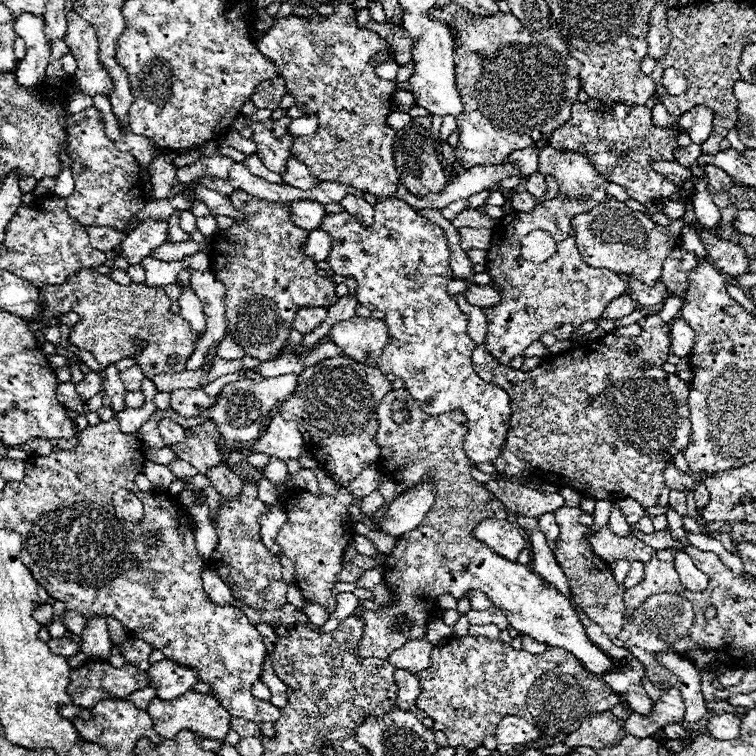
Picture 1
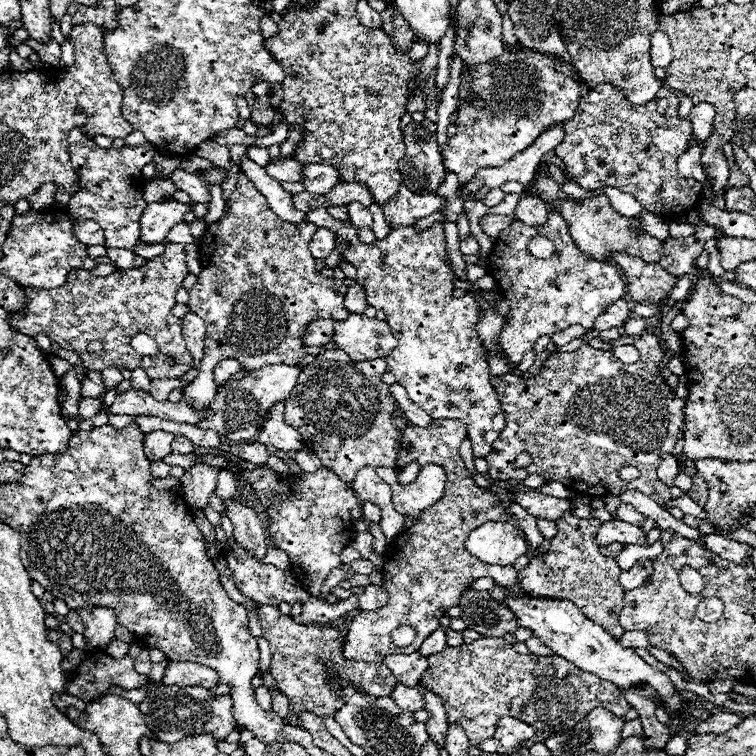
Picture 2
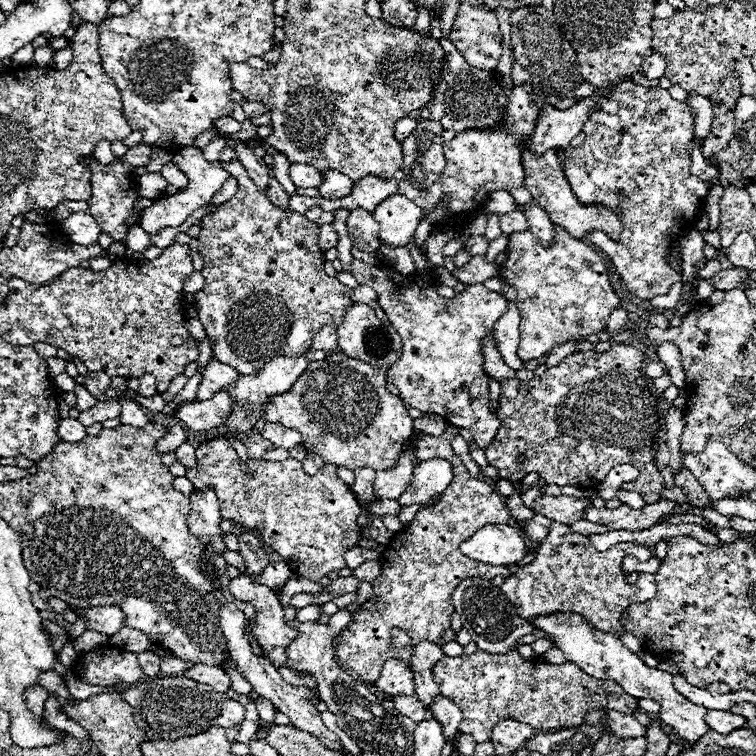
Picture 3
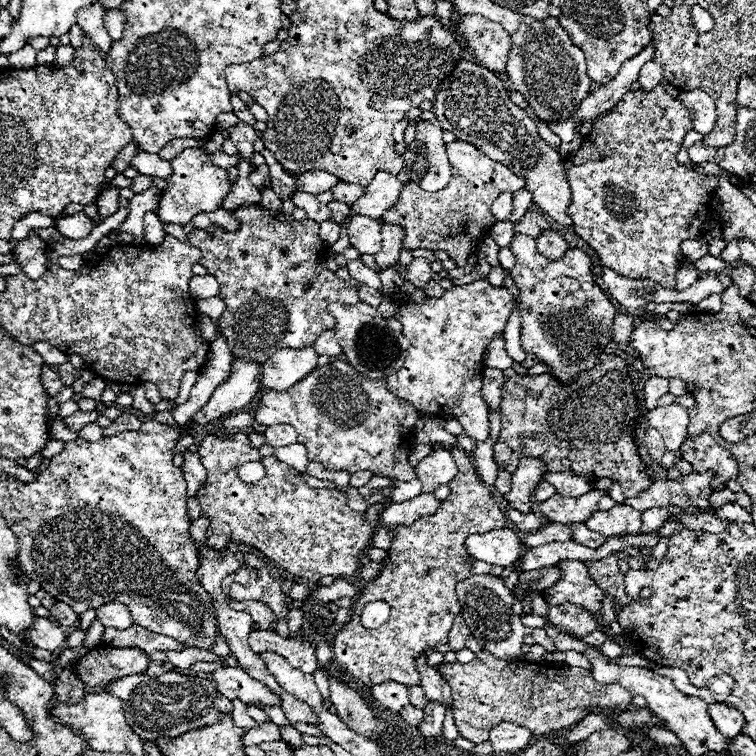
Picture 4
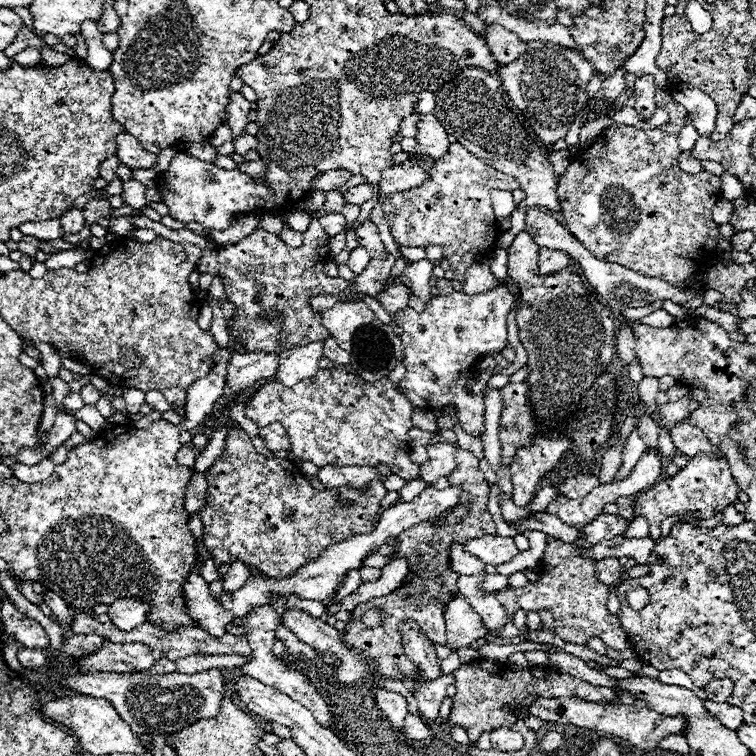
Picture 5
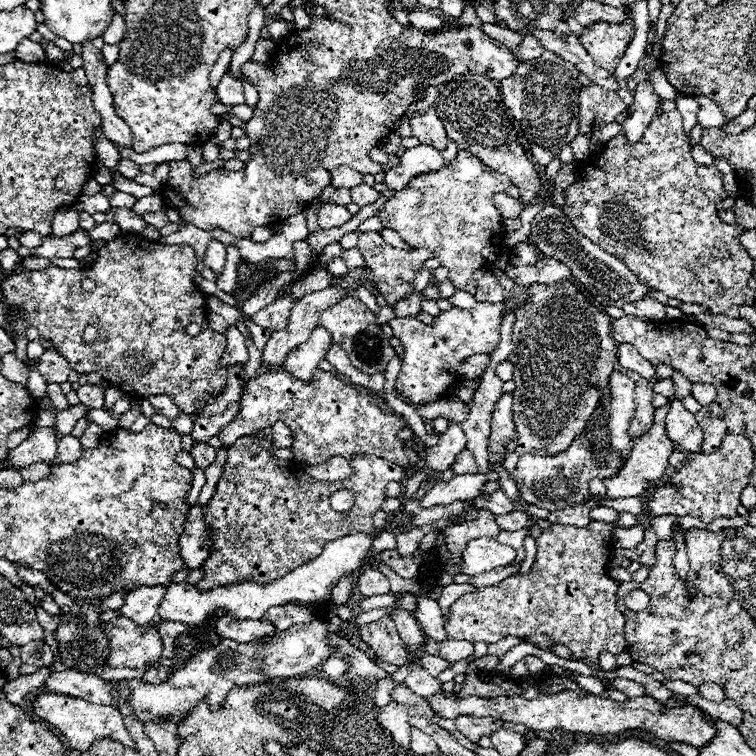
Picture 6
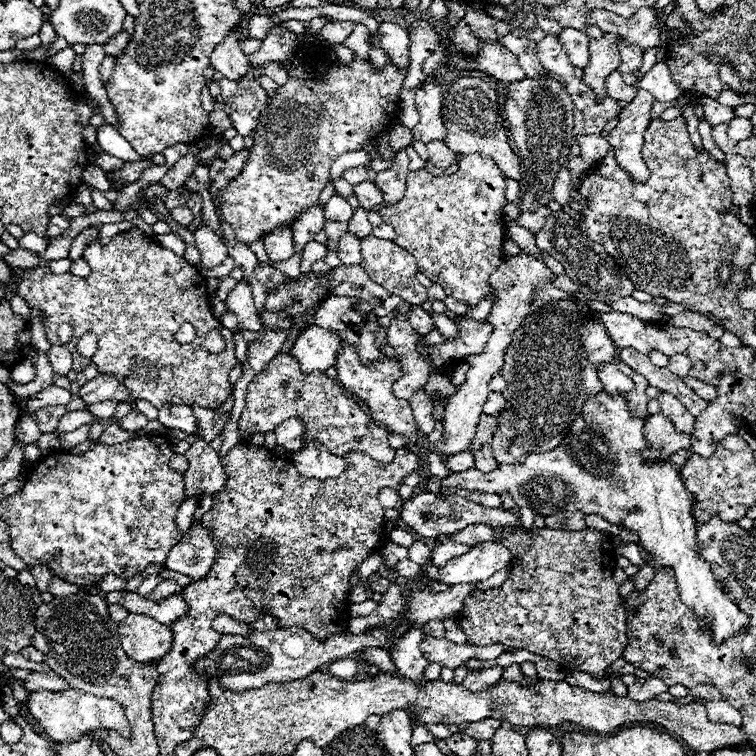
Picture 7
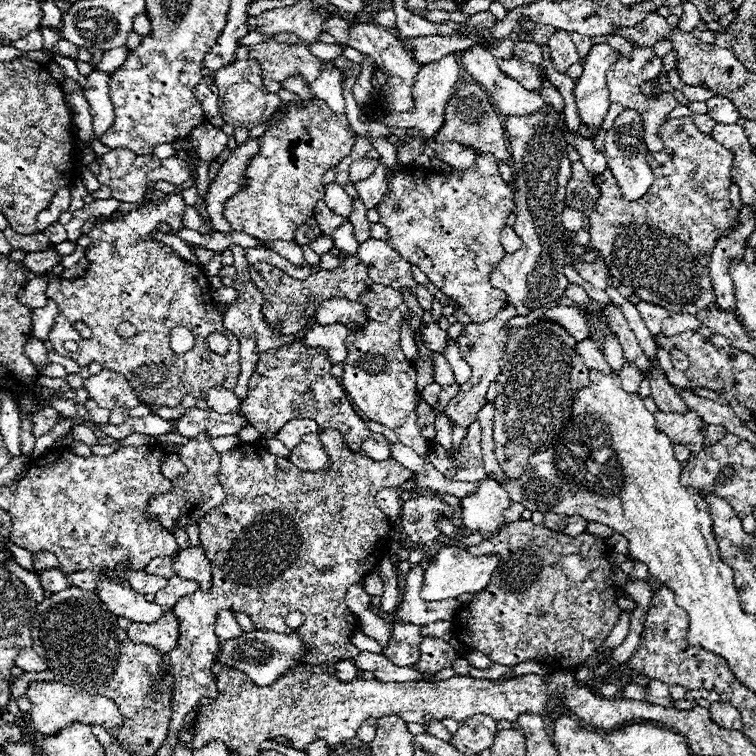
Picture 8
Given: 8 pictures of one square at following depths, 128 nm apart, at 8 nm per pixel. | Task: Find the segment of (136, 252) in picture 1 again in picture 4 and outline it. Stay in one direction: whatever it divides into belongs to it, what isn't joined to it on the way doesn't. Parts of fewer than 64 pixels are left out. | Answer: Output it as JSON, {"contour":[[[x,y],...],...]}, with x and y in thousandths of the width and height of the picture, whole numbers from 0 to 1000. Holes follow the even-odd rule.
{"contour":[[[246,196],[228,212],[228,217],[238,220],[230,220],[230,235],[222,235],[222,249],[214,251],[214,262],[206,278],[209,288],[220,296],[243,299],[265,280],[286,280],[307,249],[300,225],[278,217],[278,209],[267,196]]]}

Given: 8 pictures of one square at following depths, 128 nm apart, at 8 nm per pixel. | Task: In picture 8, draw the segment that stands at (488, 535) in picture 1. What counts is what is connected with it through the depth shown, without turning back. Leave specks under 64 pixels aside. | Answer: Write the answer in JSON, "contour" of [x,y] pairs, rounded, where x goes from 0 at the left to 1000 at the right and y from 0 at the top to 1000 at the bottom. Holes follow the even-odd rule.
{"contour":[[[601,722],[582,725],[577,733],[577,741],[561,757],[561,775],[558,775],[556,788],[563,794],[587,794],[587,791],[606,791],[614,783],[630,786],[648,772],[651,757],[659,751],[659,743],[661,743],[659,733],[624,735]]]}

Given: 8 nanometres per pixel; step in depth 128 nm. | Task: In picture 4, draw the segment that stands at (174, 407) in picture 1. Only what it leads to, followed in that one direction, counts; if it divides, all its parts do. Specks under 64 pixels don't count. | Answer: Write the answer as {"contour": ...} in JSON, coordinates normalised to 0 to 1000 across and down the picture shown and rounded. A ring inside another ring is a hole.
{"contour":[[[286,201],[286,204],[275,204],[275,206],[278,206],[278,212],[280,212],[286,220],[291,220],[291,222],[315,220],[315,214],[317,214],[315,206],[302,206],[302,204],[296,204],[296,201]],[[347,270],[317,272],[317,275],[307,278],[304,283],[317,294],[317,302],[315,302],[312,307],[299,307],[299,304],[294,304],[294,302],[288,302],[288,299],[278,299],[278,302],[272,302],[272,304],[262,304],[262,302],[259,302],[257,307],[249,310],[249,317],[251,317],[257,325],[262,325],[262,331],[267,333],[265,349],[267,349],[267,352],[275,357],[275,362],[280,362],[280,365],[288,370],[288,376],[291,376],[288,392],[296,397],[299,407],[296,407],[294,418],[286,423],[286,431],[288,431],[288,437],[291,437],[291,442],[296,444],[296,450],[302,452],[302,460],[304,460],[304,466],[307,466],[310,474],[323,474],[323,476],[328,476],[328,479],[349,481],[354,474],[360,474],[360,471],[362,471],[368,463],[373,463],[373,460],[405,460],[405,458],[410,458],[429,437],[437,437],[437,434],[444,431],[442,418],[434,413],[434,405],[437,405],[437,402],[442,402],[442,399],[474,402],[474,399],[476,399],[474,384],[471,384],[468,378],[460,378],[460,373],[450,370],[442,360],[437,360],[437,357],[433,357],[431,352],[429,352],[433,336],[426,336],[430,332],[430,327],[426,325],[426,320],[421,317],[421,294],[407,291],[407,288],[399,291],[399,294],[394,294],[394,291],[389,291],[386,286],[384,286],[384,288],[376,286],[370,278],[352,278]]]}

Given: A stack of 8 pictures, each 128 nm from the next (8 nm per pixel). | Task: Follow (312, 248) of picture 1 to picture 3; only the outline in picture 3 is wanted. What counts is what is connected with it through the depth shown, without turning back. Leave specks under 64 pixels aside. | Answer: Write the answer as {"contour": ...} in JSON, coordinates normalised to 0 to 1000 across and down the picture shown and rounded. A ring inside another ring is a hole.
{"contour":[[[426,296],[423,307],[421,307],[421,325],[423,325],[423,331],[431,333],[431,331],[442,328],[444,320],[447,320],[447,310],[442,307],[439,296]]]}

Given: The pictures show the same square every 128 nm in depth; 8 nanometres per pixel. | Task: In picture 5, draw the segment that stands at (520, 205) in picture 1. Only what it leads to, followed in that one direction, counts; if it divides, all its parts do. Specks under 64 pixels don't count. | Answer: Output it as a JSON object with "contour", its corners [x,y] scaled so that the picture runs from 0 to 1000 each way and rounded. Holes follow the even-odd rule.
{"contour":[[[714,328],[714,344],[712,344],[712,354],[714,362],[728,362],[728,360],[738,360],[746,352],[754,349],[754,339],[746,336],[743,331],[728,331],[728,328]]]}

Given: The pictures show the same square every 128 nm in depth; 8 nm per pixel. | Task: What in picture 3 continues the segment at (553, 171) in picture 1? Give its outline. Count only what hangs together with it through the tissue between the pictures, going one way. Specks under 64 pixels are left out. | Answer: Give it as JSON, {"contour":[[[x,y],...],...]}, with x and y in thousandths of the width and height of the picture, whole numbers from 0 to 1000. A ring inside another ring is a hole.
{"contour":[[[735,299],[735,320],[725,331],[714,325],[714,317],[709,312],[698,312],[698,304],[675,310],[669,347],[667,352],[661,352],[661,365],[685,386],[683,402],[690,415],[690,429],[688,429],[688,455],[683,468],[690,476],[722,471],[728,460],[751,452],[757,447],[796,439],[802,434],[802,423],[807,413],[820,405],[820,394],[815,392],[804,370],[804,357],[799,344],[780,325],[757,315],[743,299]]]}

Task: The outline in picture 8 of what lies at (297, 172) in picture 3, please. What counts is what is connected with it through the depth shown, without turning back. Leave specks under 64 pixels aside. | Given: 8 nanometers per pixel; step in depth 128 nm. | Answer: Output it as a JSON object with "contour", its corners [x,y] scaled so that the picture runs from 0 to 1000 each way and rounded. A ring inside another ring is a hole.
{"contour":[[[484,209],[468,212],[468,214],[463,217],[463,241],[474,241],[474,238],[487,235],[487,230],[495,228],[497,217],[500,217],[497,212],[484,212]]]}

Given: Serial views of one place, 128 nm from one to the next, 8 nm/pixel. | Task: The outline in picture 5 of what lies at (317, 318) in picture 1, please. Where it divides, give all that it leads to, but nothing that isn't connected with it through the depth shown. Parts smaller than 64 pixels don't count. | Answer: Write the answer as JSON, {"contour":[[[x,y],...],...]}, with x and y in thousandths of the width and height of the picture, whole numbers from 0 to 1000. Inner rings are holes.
{"contour":[[[442,447],[429,450],[429,474],[447,479],[447,481],[460,481],[460,466],[452,463]]]}

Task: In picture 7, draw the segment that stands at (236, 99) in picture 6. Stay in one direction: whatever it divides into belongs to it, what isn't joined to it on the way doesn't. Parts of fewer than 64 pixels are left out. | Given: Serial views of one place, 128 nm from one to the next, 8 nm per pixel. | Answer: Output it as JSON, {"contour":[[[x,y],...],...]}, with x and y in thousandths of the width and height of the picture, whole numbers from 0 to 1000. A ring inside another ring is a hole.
{"contour":[[[310,37],[299,53],[294,58],[288,58],[288,63],[283,66],[283,71],[278,74],[278,87],[288,95],[294,95],[296,103],[315,108],[317,103],[325,101],[325,95],[333,90],[331,77],[317,66],[317,56],[315,56],[315,37]],[[349,82],[347,93],[352,101],[357,101],[365,111],[376,111],[381,106],[381,95],[370,82]]]}

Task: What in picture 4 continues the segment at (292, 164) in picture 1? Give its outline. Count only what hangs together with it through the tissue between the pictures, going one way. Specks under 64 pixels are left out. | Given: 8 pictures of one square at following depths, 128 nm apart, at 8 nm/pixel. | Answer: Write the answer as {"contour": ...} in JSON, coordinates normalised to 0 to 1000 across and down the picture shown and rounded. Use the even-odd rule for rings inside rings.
{"contour":[[[452,238],[439,249],[439,259],[442,259],[442,265],[447,265],[447,267],[452,267],[452,270],[471,267],[479,257],[481,257],[481,246],[460,243],[460,241],[452,241]]]}

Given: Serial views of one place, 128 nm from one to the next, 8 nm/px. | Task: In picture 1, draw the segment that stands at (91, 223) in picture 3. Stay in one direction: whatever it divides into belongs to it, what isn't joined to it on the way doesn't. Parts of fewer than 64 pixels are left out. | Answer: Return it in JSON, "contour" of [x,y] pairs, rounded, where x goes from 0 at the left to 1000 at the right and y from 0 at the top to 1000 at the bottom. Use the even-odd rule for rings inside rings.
{"contour":[[[116,299],[116,312],[119,312],[119,323],[135,333],[146,333],[151,331],[164,315],[167,307],[153,307],[146,299]]]}

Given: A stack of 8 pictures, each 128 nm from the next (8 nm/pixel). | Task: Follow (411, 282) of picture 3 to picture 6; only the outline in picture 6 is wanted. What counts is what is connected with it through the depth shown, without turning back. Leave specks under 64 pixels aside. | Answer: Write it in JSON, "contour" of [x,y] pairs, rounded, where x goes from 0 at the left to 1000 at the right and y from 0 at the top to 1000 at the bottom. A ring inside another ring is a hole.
{"contour":[[[466,328],[466,331],[458,331],[458,333],[452,333],[452,344],[458,347],[458,352],[466,357],[466,354],[471,354],[471,352],[479,352],[481,349],[481,339],[476,336],[476,331],[474,328]],[[630,399],[627,407],[595,407],[577,418],[577,426],[561,429],[553,421],[521,421],[513,429],[534,455],[534,479],[524,503],[524,516],[534,519],[548,534],[569,534],[593,526],[593,511],[606,503],[603,487],[619,471],[651,468],[661,452],[661,429],[669,405],[664,399]]]}

